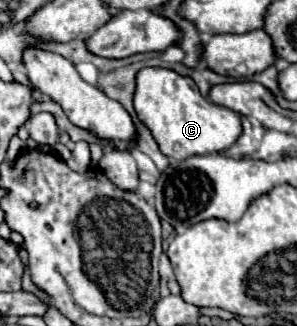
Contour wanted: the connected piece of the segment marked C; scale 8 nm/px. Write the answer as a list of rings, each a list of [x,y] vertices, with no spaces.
[[[143,68],[137,74],[135,112],[141,122],[153,132],[161,152],[175,160],[185,160],[193,154],[223,152],[235,144],[243,126],[239,114],[229,108],[207,102],[191,78],[179,76],[165,68]]]

